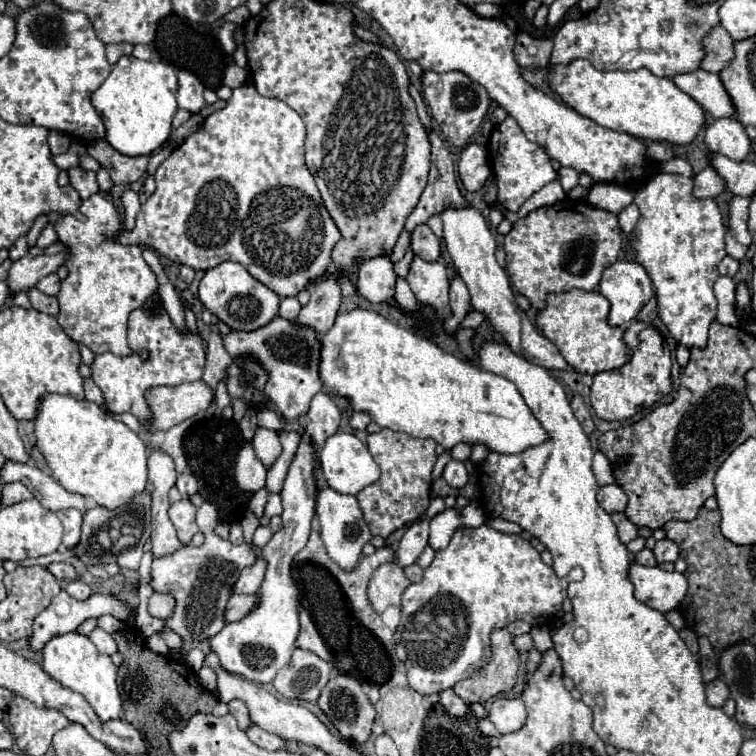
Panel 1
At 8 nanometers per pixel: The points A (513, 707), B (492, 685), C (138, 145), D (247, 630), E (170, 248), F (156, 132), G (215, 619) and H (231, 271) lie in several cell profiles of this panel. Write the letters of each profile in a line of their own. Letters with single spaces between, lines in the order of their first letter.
A
B
C F
D
E
G
H

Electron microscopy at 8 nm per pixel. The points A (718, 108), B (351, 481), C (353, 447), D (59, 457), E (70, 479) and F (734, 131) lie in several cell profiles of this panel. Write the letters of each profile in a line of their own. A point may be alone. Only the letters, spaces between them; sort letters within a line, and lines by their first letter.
A
B C
D E
F

